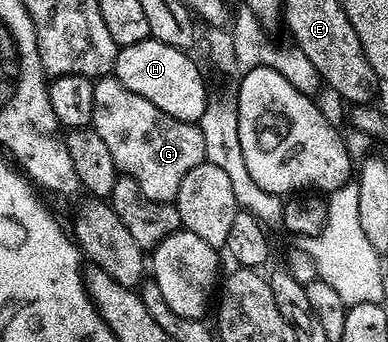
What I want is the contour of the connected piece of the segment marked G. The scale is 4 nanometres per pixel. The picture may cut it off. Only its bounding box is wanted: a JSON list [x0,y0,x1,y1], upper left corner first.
[90,77,206,203]

